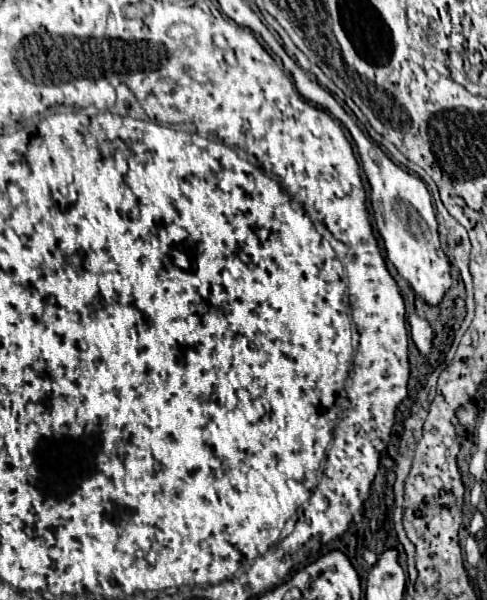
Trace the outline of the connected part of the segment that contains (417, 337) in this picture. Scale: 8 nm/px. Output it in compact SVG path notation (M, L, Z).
M415 311L409 315L409 327L411 327L411 337L413 337L417 349L423 355L427 355L431 349L431 339L433 339L433 331L431 331L427 319Z

